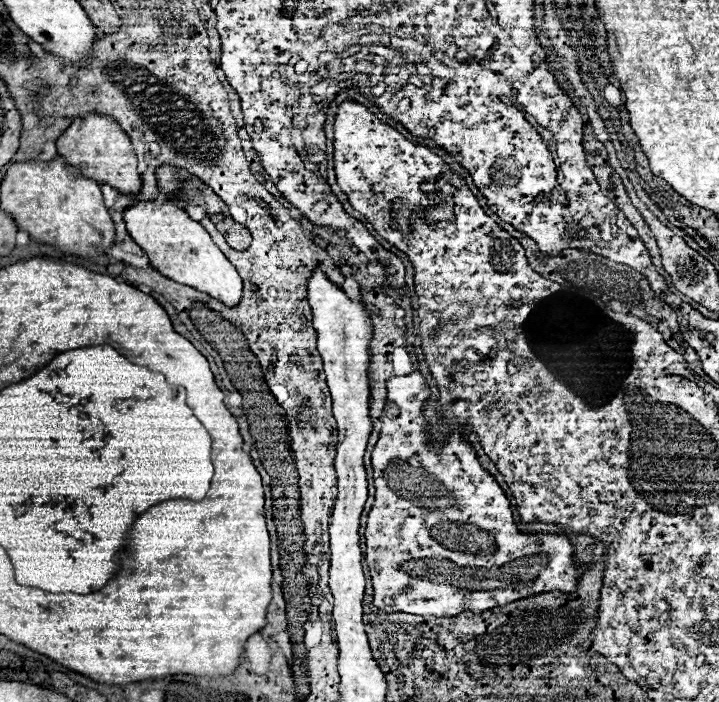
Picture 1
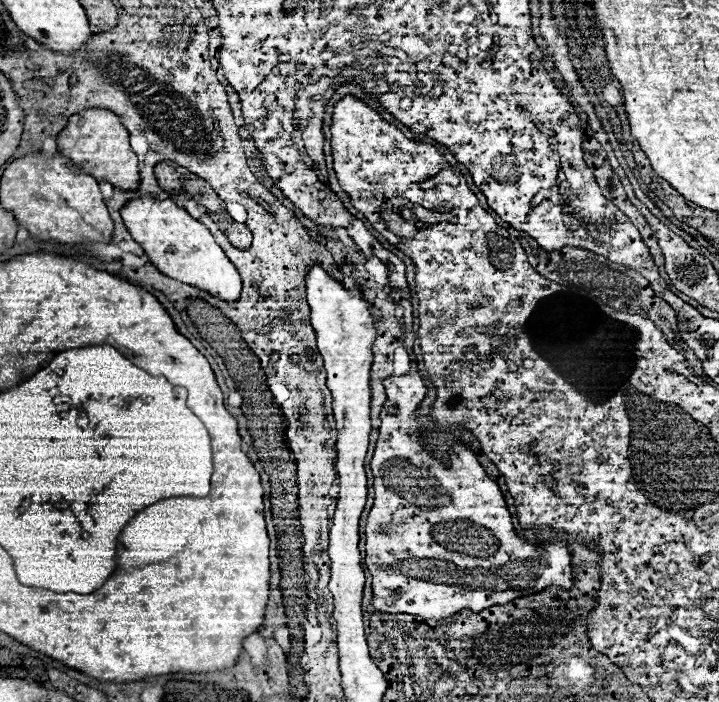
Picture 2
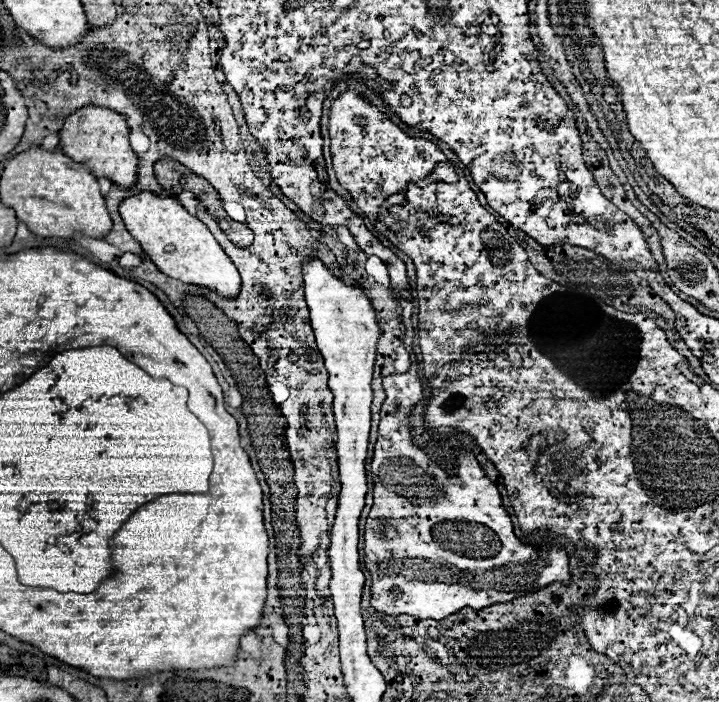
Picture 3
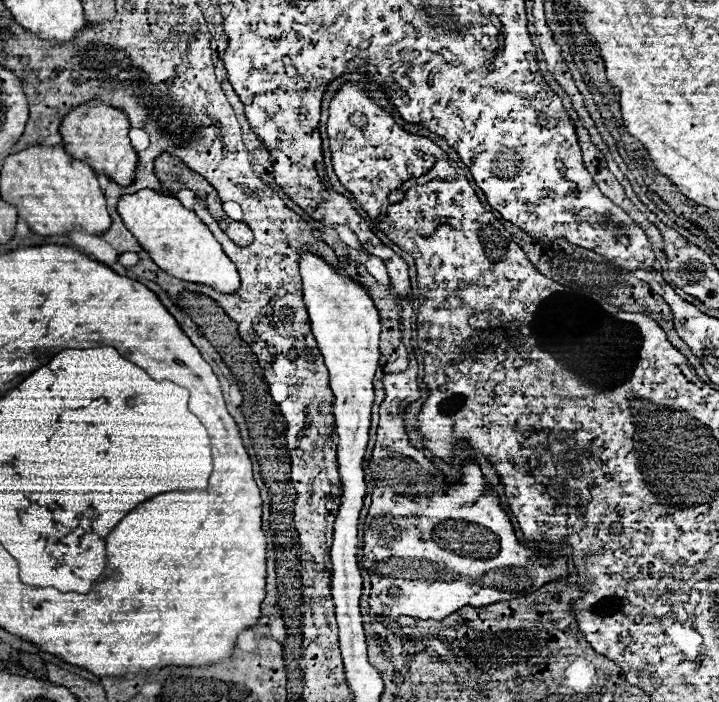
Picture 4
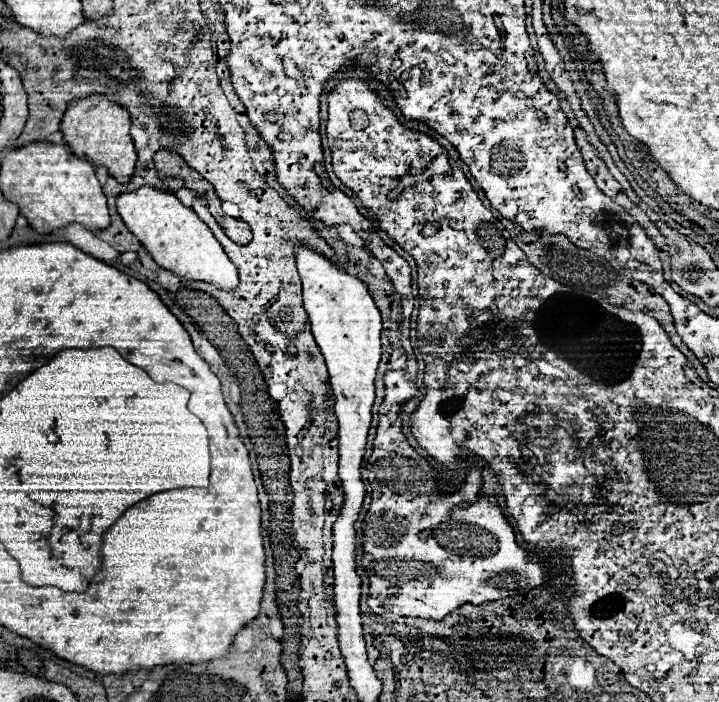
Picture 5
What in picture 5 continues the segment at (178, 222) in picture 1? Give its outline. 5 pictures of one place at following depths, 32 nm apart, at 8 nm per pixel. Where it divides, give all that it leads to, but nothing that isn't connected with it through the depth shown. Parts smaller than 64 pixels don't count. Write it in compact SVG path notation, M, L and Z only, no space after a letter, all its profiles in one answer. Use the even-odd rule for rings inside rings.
M140 186L134 192L120 194L116 198L116 208L128 230L136 234L140 244L150 252L158 266L190 280L212 282L222 290L236 288L236 266L230 262L220 242L214 238L210 228L198 218L198 214L192 208L184 206L174 194L158 190L154 186Z

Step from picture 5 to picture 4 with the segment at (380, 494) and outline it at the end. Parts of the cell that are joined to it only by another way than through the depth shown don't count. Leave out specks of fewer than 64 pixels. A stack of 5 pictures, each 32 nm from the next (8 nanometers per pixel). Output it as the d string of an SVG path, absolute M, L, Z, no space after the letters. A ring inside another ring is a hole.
M410 360L410 366L408 370L404 372L390 372L386 374L382 380L384 380L384 390L386 390L386 400L382 402L380 406L380 426L378 426L378 438L376 438L376 444L374 444L374 452L372 452L372 458L370 458L370 482L372 482L372 506L370 506L370 512L366 516L366 522L364 522L364 556L362 556L362 566L368 570L370 574L370 580L372 580L372 588L370 588L370 608L380 614L380 616L388 616L392 620L396 620L398 616L412 616L412 618L422 618L422 620L444 620L446 616L450 616L452 612L456 612L458 608L470 604L474 608L480 608L480 606L486 606L486 604L494 604L494 602L500 602L500 600L512 600L512 598L518 598L518 596L526 596L534 590L538 590L542 584L550 582L550 580L556 580L556 578L562 578L566 576L566 556L558 554L558 552L550 552L550 554L544 554L542 556L532 550L532 548L524 548L516 536L514 536L514 528L512 528L512 522L510 518L506 516L506 512L500 508L500 500L498 500L498 494L494 490L486 490L486 480L480 472L480 466L476 462L464 462L462 466L462 480L458 480L456 484L446 484L446 478L444 474L422 454L418 452L408 436L406 436L406 430L402 426L402 414L404 414L404 408L418 400L420 398L420 388L418 388L418 364L416 360Z

